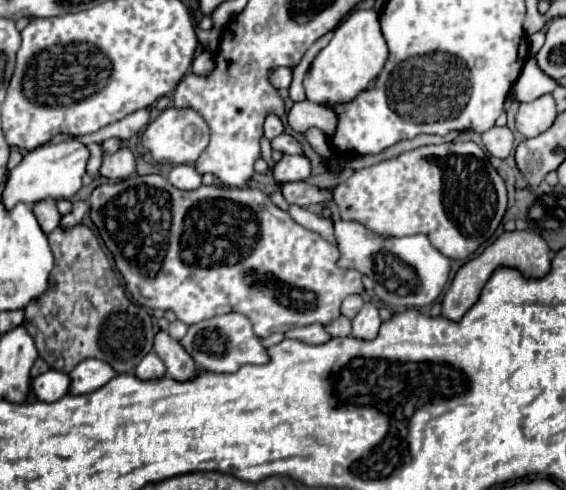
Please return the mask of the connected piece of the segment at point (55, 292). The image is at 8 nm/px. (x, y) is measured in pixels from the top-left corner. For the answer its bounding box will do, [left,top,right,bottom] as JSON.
[23,224,155,374]

